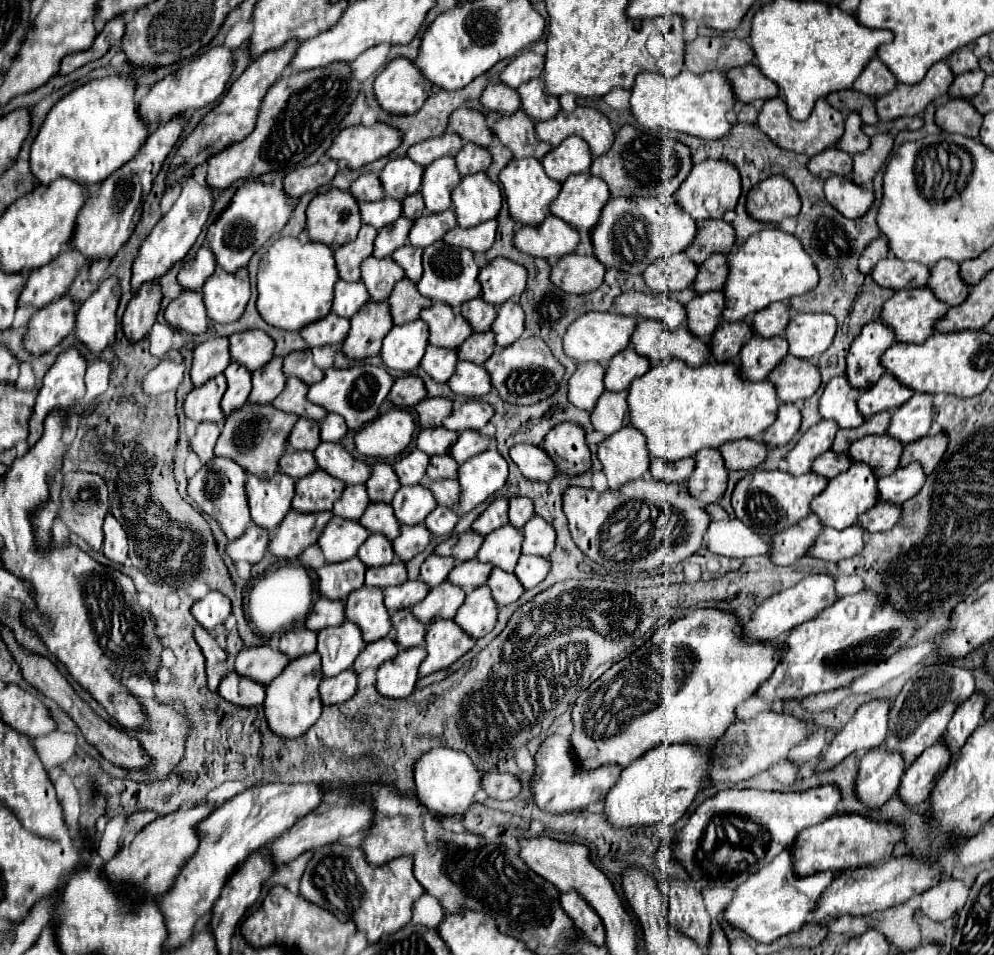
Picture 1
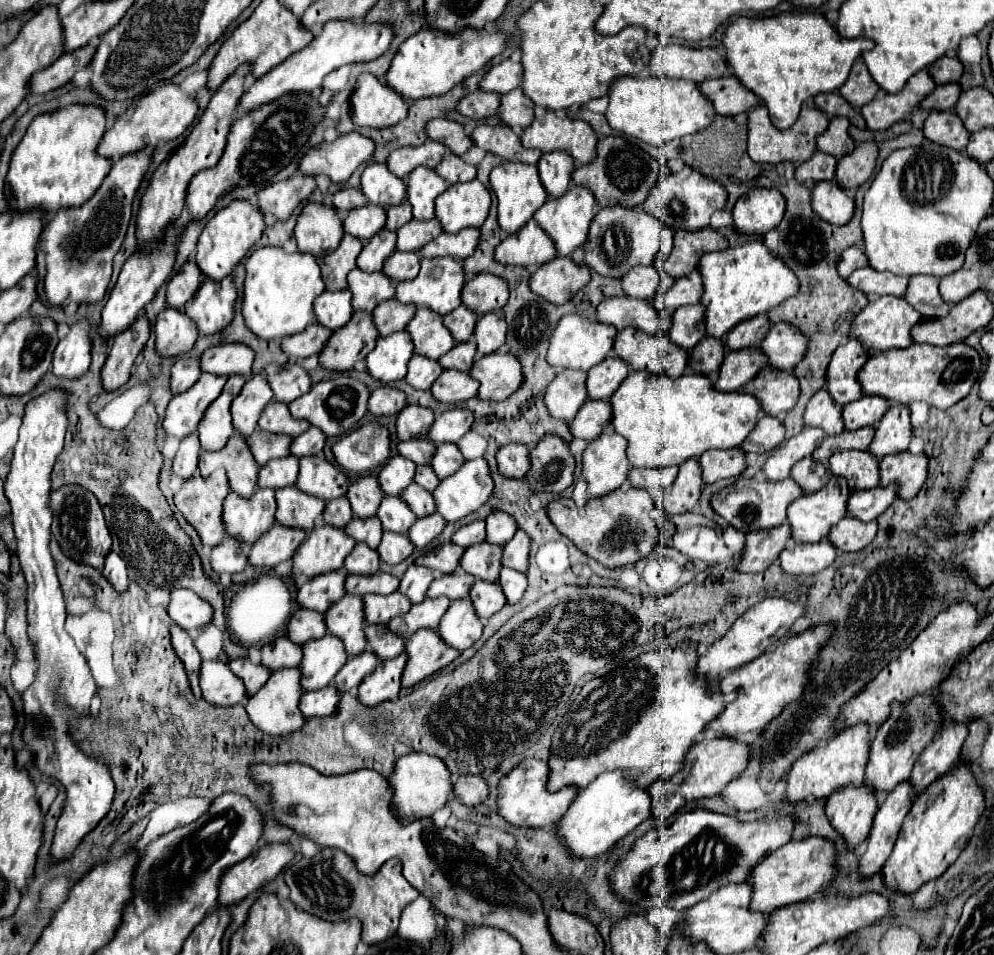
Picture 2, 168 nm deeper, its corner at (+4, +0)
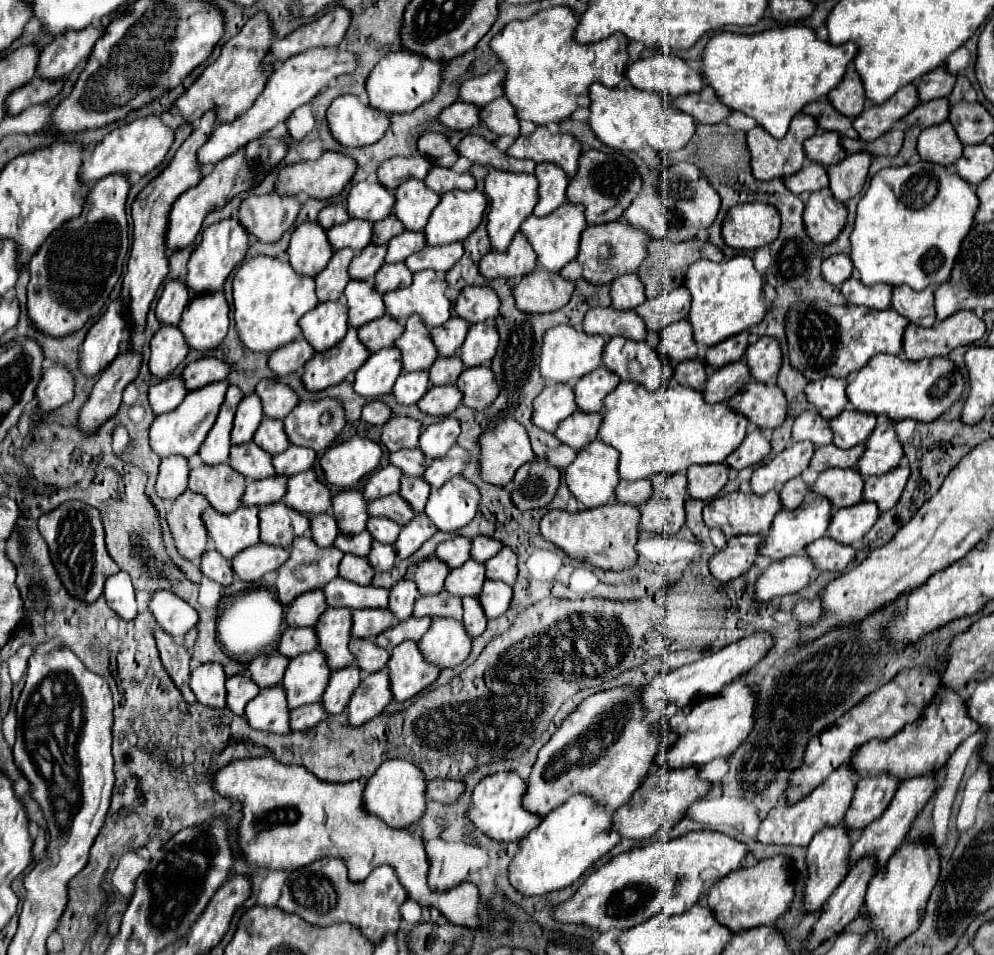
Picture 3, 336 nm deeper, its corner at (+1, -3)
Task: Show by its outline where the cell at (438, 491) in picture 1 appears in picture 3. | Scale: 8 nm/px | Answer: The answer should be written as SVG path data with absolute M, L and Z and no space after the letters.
M384 496L378 500L370 500L366 504L366 512L368 516L380 516L380 518L390 518L394 522L398 522L400 526L408 524L414 518L412 508L400 498L400 496Z

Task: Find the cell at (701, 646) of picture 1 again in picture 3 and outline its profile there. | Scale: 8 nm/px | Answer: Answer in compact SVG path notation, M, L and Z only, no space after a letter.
M626 686L588 696L560 724L550 742L540 748L532 774L526 780L522 806L544 818L552 808L558 808L574 794L590 794L598 804L610 810L626 804L652 768L658 744L664 740L670 746L676 740L674 734L666 730L652 734L644 716L640 690Z

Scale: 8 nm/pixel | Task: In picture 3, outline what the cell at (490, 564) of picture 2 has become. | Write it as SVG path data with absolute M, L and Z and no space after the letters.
M468 560L460 568L452 570L444 582L444 588L450 596L478 596L484 584L484 564Z

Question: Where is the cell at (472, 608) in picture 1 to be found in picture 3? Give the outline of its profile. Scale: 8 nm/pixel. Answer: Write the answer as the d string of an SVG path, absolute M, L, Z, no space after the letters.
M434 618L426 636L418 642L418 648L430 664L440 670L462 664L470 654L470 636L462 622L450 618Z

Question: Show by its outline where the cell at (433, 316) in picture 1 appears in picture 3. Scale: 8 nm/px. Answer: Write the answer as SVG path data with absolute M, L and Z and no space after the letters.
M410 316L404 324L404 334L394 344L402 354L402 370L428 370L438 358L434 342L430 340L430 330L422 324L418 316Z

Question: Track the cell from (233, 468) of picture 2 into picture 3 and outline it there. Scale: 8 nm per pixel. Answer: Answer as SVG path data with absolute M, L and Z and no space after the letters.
M202 464L198 468L192 468L188 476L188 490L206 496L208 504L222 514L230 514L240 508L244 488L246 480L228 464Z

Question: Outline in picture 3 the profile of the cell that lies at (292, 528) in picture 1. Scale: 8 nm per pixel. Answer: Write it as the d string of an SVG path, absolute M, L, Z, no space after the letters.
M256 544L232 558L232 572L244 582L256 582L264 574L278 570L288 560L288 556L290 552L284 548Z

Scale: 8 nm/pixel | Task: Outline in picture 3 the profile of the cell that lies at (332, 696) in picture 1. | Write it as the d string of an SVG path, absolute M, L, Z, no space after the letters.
M316 702L316 704L306 704L306 706L300 706L296 710L290 710L290 730L308 730L308 728L314 728L322 718L324 718L324 710L322 710L322 704Z

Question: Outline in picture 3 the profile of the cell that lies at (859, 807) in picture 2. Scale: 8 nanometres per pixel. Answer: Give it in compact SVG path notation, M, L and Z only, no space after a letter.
M842 824L834 828L824 828L822 832L818 832L818 836L814 836L814 840L808 846L808 852L806 852L808 878L806 878L806 890L804 890L804 912L808 914L818 912L826 902L826 898L836 890L836 886L848 874L848 850L850 850L852 834L844 830L846 828Z

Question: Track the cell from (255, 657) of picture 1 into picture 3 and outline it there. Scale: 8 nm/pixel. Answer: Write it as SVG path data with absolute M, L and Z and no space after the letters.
M232 676L226 680L226 708L242 716L246 704L260 692L260 688L248 676Z

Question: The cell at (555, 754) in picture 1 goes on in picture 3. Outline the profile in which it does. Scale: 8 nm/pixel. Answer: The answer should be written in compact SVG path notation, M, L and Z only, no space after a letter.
M498 772L486 776L478 782L472 792L472 808L468 808L468 820L488 838L496 842L518 842L522 840L538 822L536 814L530 814L522 808L522 794L526 790L526 782L518 778L516 772Z

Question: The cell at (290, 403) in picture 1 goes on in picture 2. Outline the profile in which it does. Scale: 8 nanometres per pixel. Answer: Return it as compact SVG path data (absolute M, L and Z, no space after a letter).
M271 401L259 419L259 427L271 433L285 433L291 437L301 435L309 425L307 421L295 421L295 417L289 415L289 405L279 405L279 401Z

